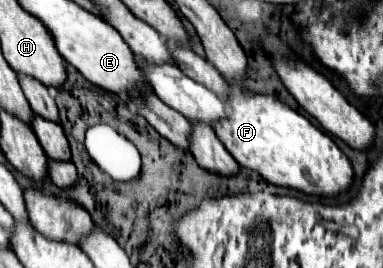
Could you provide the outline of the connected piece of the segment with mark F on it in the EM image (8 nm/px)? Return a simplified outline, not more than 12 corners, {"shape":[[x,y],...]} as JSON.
{"shape":[[232,86],[216,136],[264,182],[338,196],[350,160],[276,96]]}

